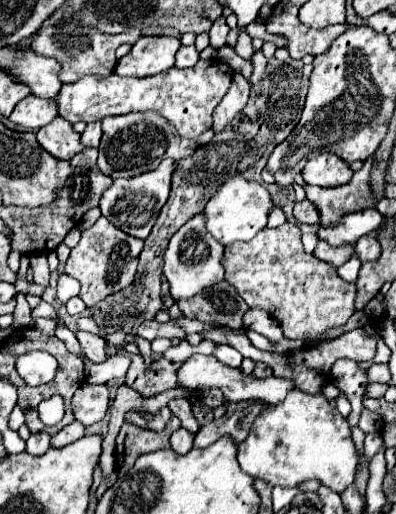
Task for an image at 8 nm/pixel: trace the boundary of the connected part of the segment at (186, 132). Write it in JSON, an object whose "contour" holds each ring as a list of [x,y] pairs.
{"contour":[[[199,60],[193,68],[171,68],[165,74],[149,78],[125,78],[117,72],[109,74],[107,78],[97,78],[95,74],[85,76],[73,84],[63,84],[55,100],[59,104],[59,116],[63,116],[71,124],[79,120],[95,122],[103,120],[105,116],[157,110],[175,126],[177,134],[181,134],[183,138],[197,138],[211,128],[211,114],[221,98],[227,94],[231,78],[233,70],[225,62]]]}

